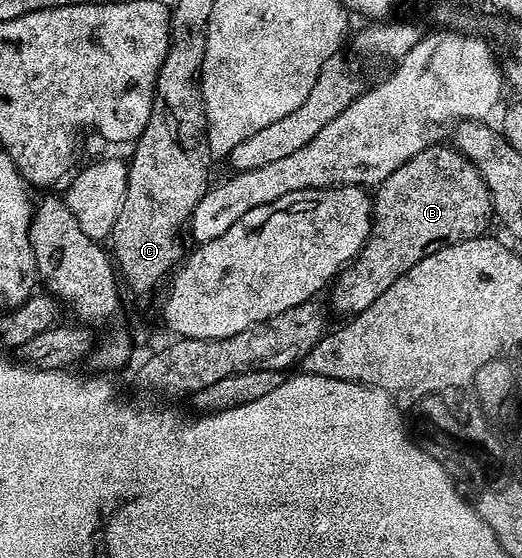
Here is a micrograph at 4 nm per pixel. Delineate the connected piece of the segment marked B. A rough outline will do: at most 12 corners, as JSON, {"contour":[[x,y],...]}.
{"contour":[[432,144],[377,186],[367,243],[330,287],[365,312],[493,218],[482,173]]}

